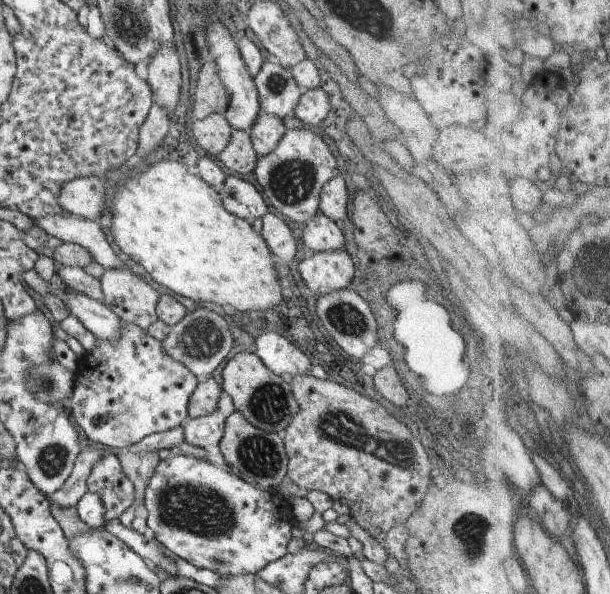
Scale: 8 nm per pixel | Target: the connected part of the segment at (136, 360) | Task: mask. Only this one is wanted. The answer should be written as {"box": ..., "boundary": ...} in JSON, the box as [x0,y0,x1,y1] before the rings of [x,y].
{"box":[69,321,197,451],"boundary":[[[121,321],[120,324],[120,337],[113,339],[112,341],[106,341],[100,338],[96,338],[96,349],[92,352],[85,350],[82,362],[77,368],[77,374],[75,374],[74,391],[72,392],[72,398],[69,404],[69,412],[73,422],[77,428],[83,434],[85,439],[91,438],[93,442],[99,442],[103,446],[109,446],[114,451],[127,450],[130,446],[133,446],[136,442],[143,440],[146,436],[159,431],[168,431],[170,428],[183,425],[188,419],[188,402],[190,394],[195,390],[197,386],[197,377],[187,368],[184,364],[181,364],[178,360],[172,358],[172,356],[164,349],[162,342],[149,335],[146,330],[143,330],[140,326]]]}

